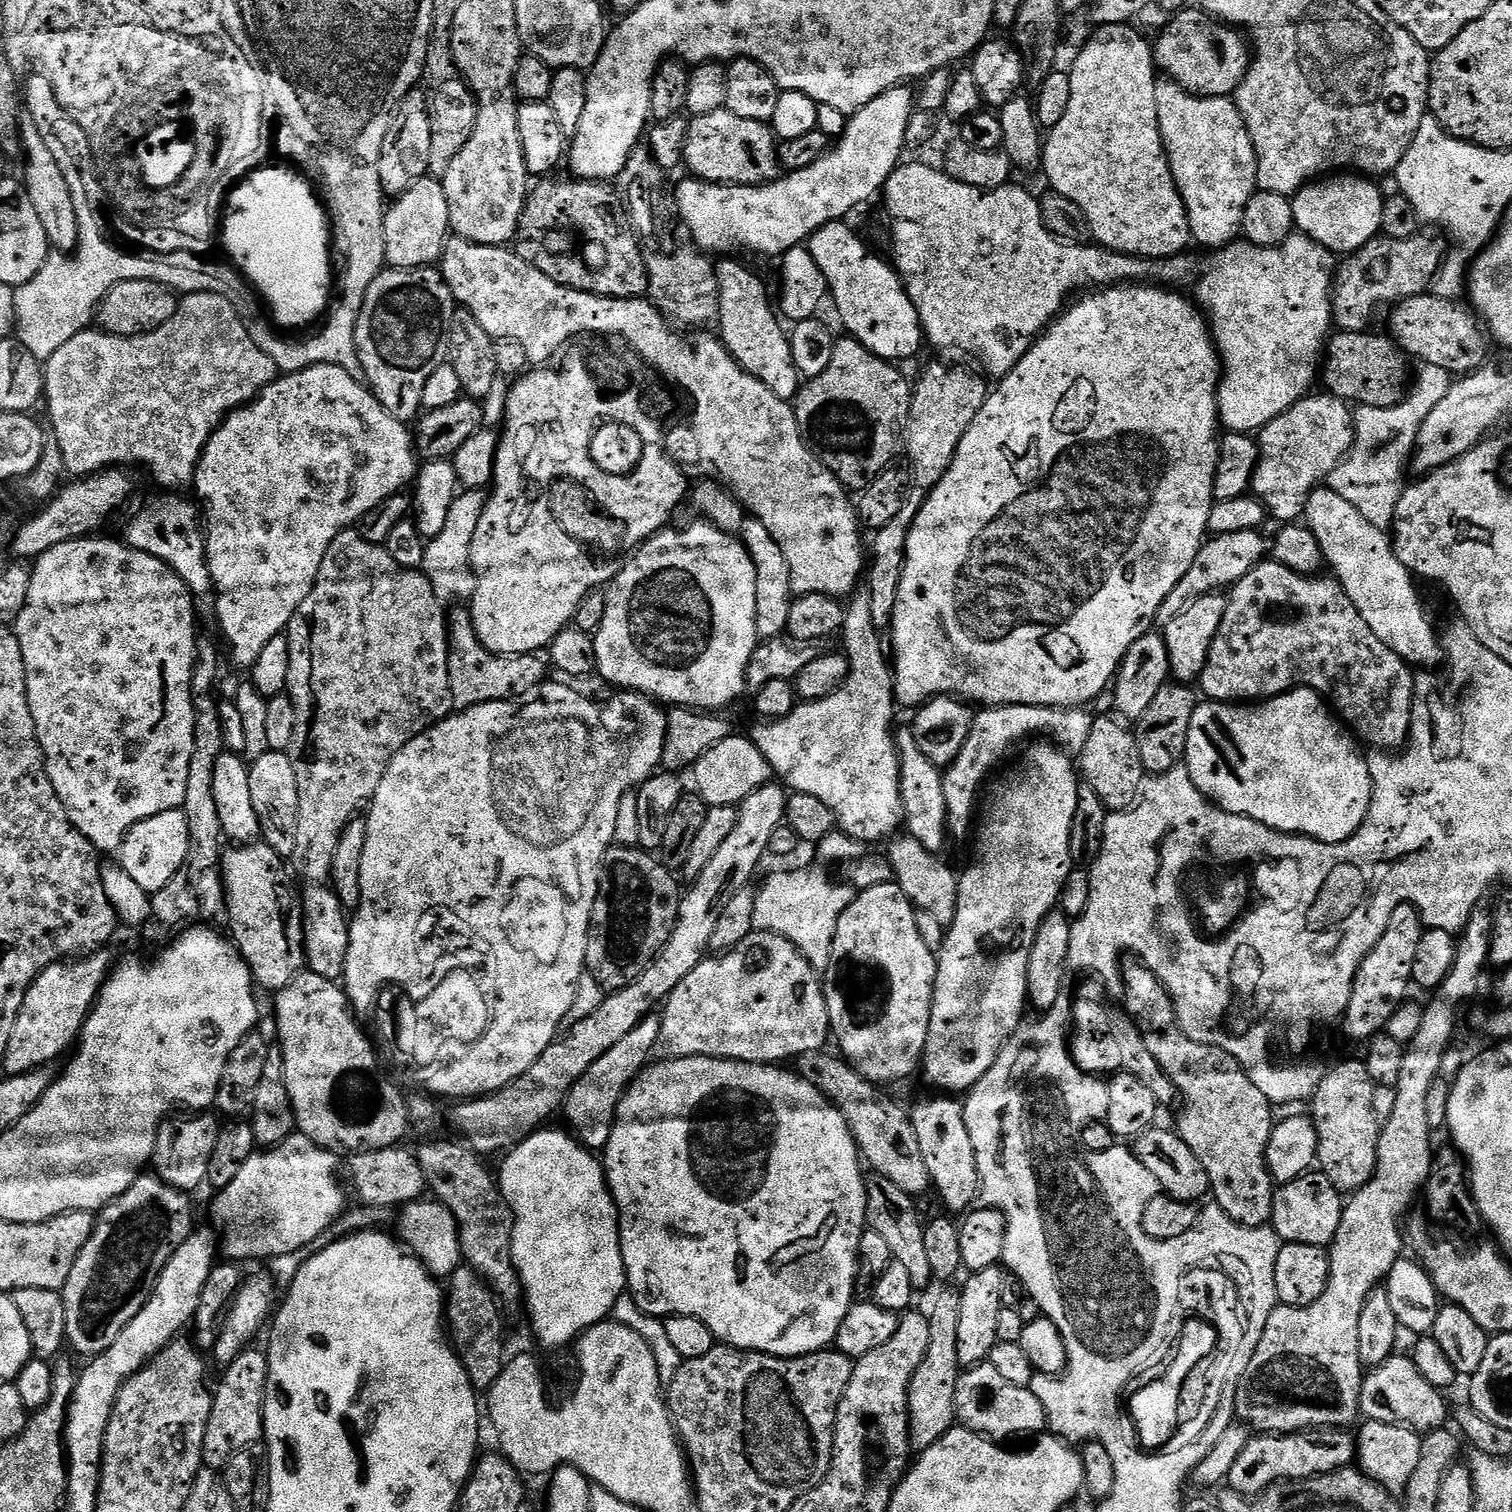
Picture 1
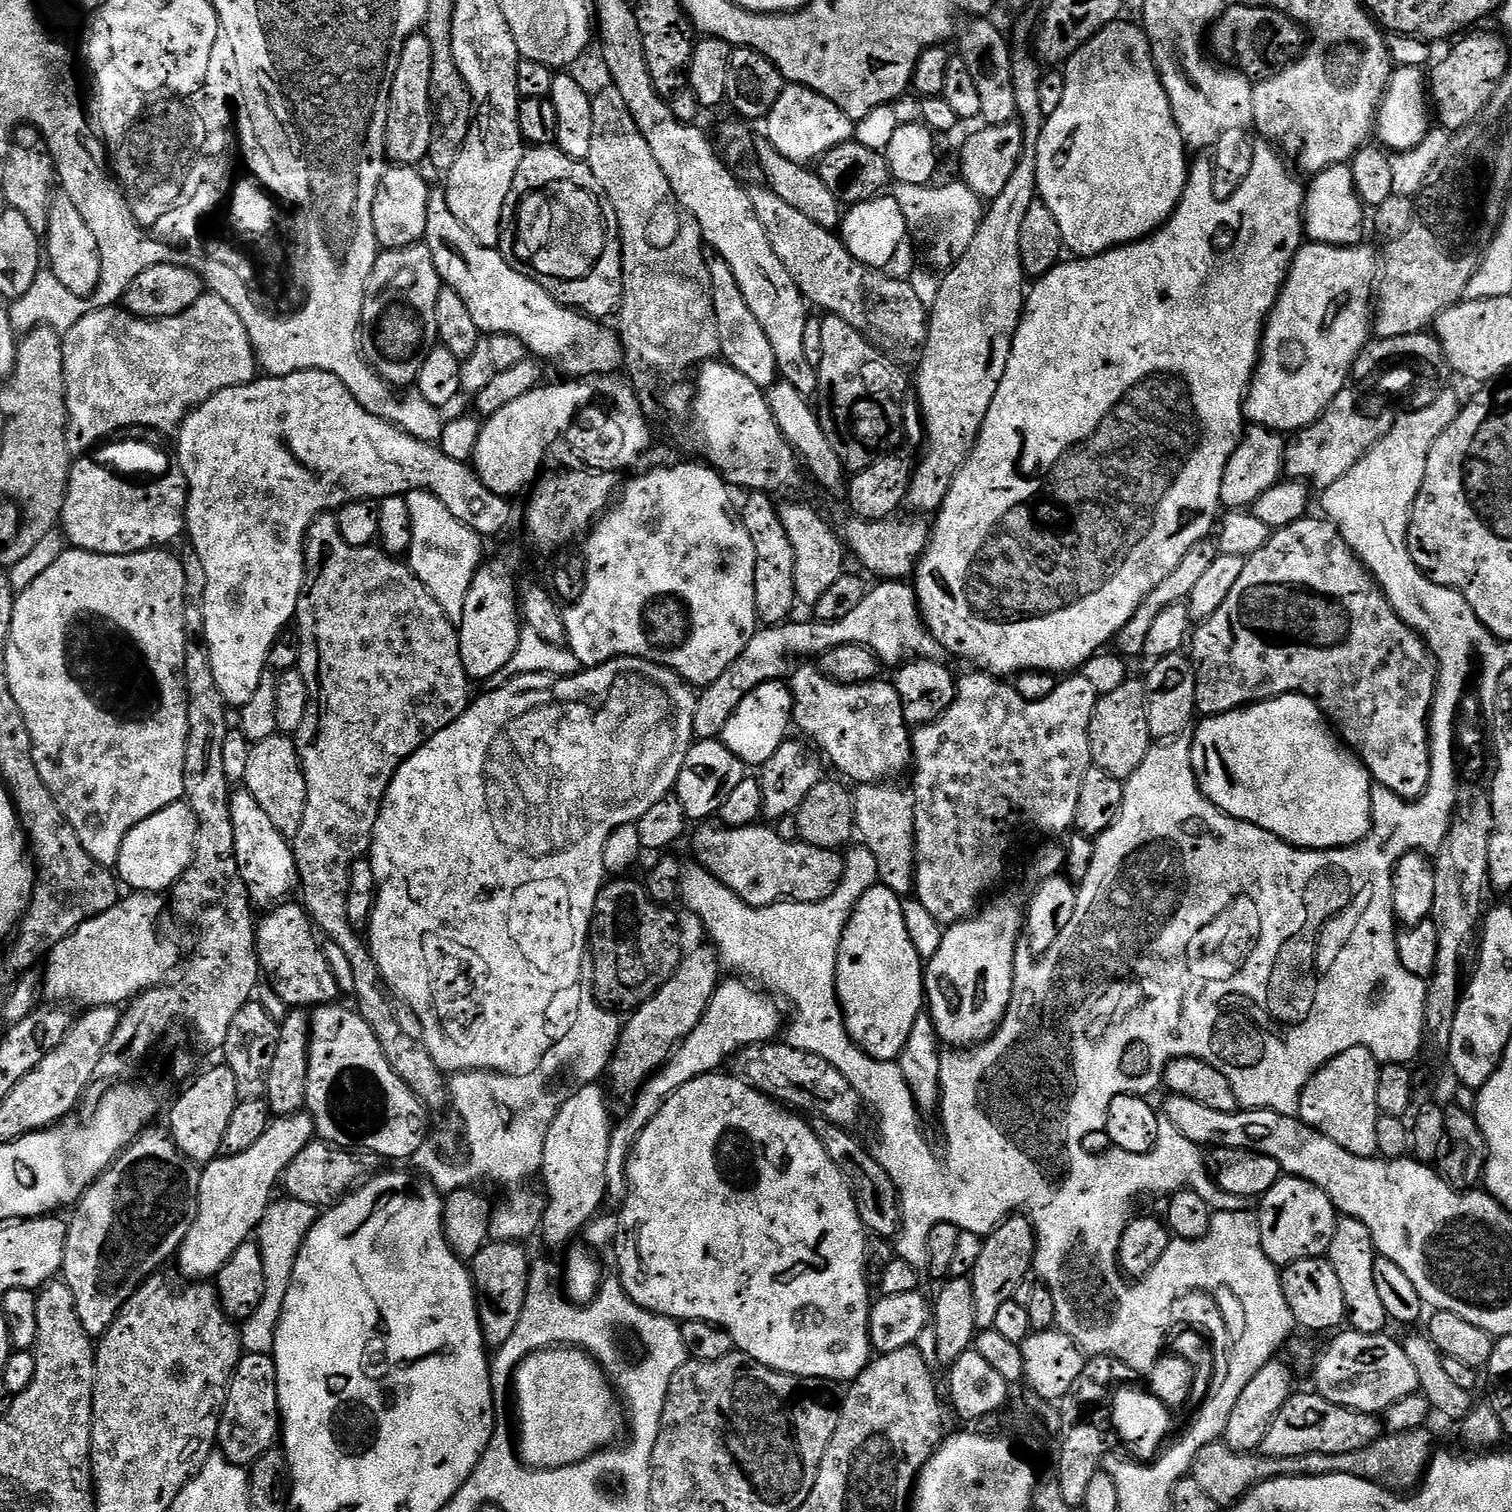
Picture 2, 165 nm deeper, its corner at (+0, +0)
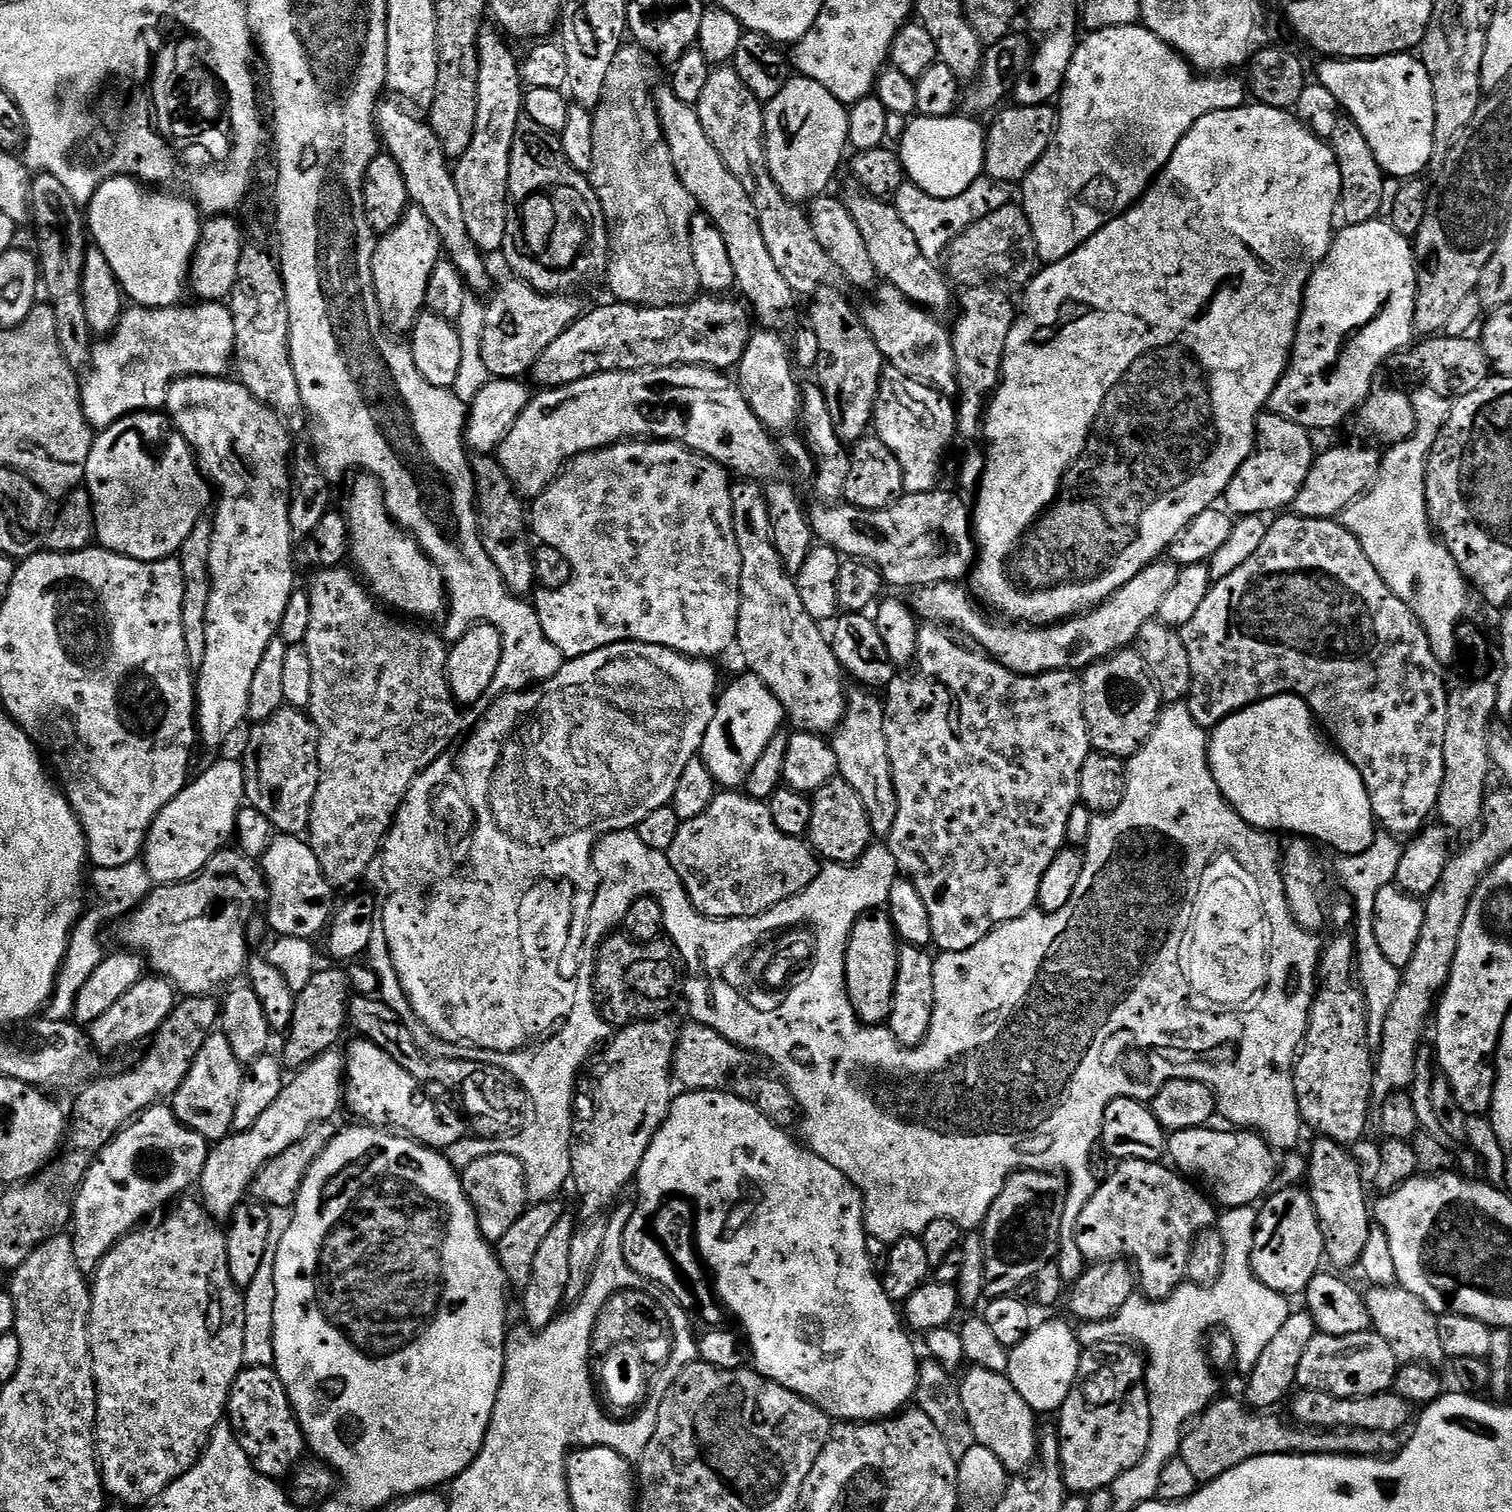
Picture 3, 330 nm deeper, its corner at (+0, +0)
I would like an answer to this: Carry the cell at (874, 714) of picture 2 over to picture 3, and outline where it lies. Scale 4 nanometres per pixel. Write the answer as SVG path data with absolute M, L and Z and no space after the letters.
M736 482L732 489L732 517L734 518L734 538L738 538L738 550L742 550L742 578L740 579L740 609L738 610L738 630L735 647L740 648L740 656L749 673L757 676L771 690L774 698L784 708L784 715L792 728L801 732L835 733L846 711L846 692L843 680L846 673L840 667L829 637L821 625L802 606L798 586L793 573L786 570L778 550L774 546L774 530L770 526L770 510L765 485L760 482Z

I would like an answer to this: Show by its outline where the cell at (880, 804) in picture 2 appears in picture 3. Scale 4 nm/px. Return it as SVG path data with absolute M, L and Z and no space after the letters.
M856 690L860 692L851 693L846 704L844 721L836 729L831 737L830 743L834 754L838 758L839 779L850 782L854 790L858 790L858 798L862 798L862 806L866 806L866 814L870 818L873 837L886 838L894 826L894 820L898 818L898 794L894 790L894 778L890 768L890 750L886 746L886 730L884 729L884 704L879 695L868 690Z

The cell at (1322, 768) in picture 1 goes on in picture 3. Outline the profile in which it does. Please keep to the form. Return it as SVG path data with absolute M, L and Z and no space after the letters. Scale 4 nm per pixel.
M1275 696L1269 700L1259 700L1258 703L1250 705L1249 708L1243 708L1241 712L1235 712L1233 716L1228 716L1217 728L1211 729L1208 741L1208 761L1214 774L1214 782L1218 782L1218 790L1222 790L1228 805L1251 828L1258 828L1269 834L1292 832L1288 834L1296 838L1307 838L1313 842L1319 842L1321 845L1323 845L1322 843L1329 844L1336 851L1336 854L1340 856L1357 856L1362 854L1366 850L1370 850L1370 846L1376 841L1378 828L1374 823L1370 798L1368 797L1366 786L1362 782L1362 774L1358 774L1358 770L1354 770L1352 763L1325 739L1321 729L1318 727L1316 717L1312 715L1311 708L1299 696Z

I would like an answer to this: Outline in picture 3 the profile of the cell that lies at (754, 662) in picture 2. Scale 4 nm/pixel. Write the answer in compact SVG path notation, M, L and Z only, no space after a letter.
M1161 558L1130 578L1126 586L1118 589L1110 599L1102 601L1097 608L1089 608L1087 612L1061 620L1059 624L1043 626L1019 622L991 624L988 621L989 613L978 606L976 597L960 582L938 582L917 588L911 593L910 603L912 611L921 621L955 630L965 641L971 642L991 660L997 660L1012 672L1037 676L1043 672L1083 670L1115 652L1131 649L1138 638L1138 630L1159 617L1162 602L1170 595L1174 582L1178 582L1180 570L1181 565Z

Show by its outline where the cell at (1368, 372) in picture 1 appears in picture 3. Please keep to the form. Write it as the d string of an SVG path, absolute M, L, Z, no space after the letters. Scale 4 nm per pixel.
M1436 334L1431 338L1424 338L1419 342L1413 343L1407 350L1399 353L1398 360L1401 360L1406 367L1412 372L1417 372L1421 376L1423 383L1427 387L1433 388L1438 394L1455 398L1465 396L1466 394L1474 394L1474 390L1478 390L1478 386L1482 386L1488 381L1493 366L1488 361L1486 350L1481 346L1479 339L1472 338L1467 340L1464 336L1448 336L1449 334Z

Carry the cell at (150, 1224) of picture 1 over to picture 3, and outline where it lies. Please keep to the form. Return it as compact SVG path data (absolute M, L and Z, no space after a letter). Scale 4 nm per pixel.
M167 1103L155 1104L154 1107L147 1108L132 1123L121 1128L116 1137L96 1155L96 1161L90 1165L84 1181L74 1192L70 1235L74 1246L74 1258L80 1269L86 1274L95 1273L102 1258L106 1258L109 1250L122 1237L137 1231L149 1218L155 1217L161 1210L167 1209L173 1202L191 1193L188 1191L191 1188L193 1191L199 1185L200 1175L206 1166L209 1147L209 1141L204 1140L202 1134L187 1128L172 1113Z

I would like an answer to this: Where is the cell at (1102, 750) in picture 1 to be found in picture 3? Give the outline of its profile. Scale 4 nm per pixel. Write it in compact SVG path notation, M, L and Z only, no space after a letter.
M1115 652L1083 669L1084 713L1095 751L1127 758L1150 738L1162 711L1160 691L1139 652Z

